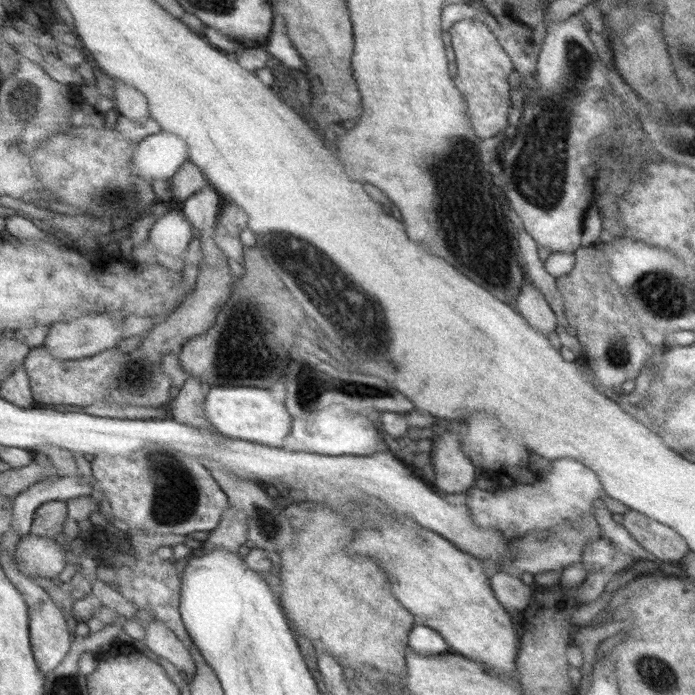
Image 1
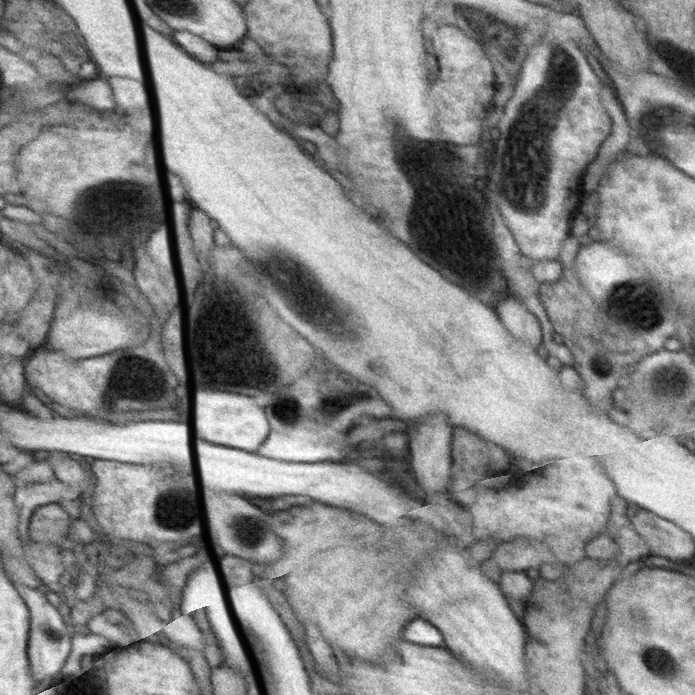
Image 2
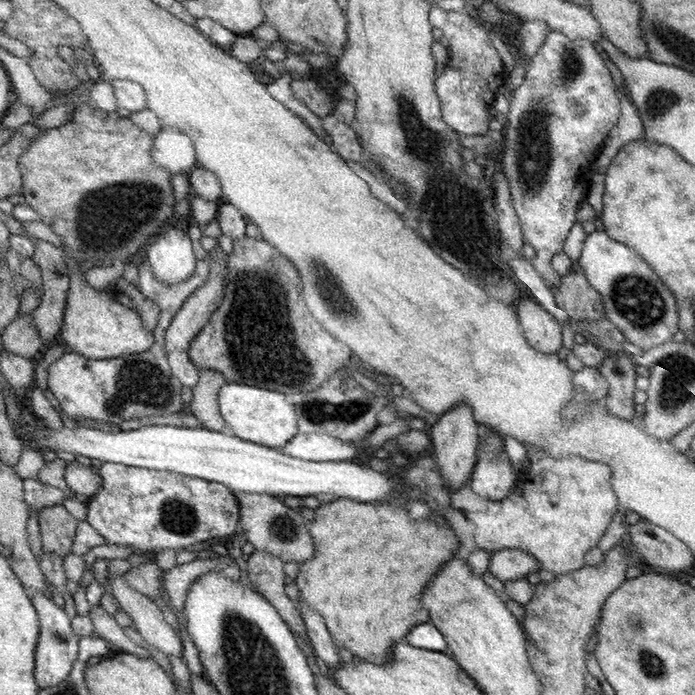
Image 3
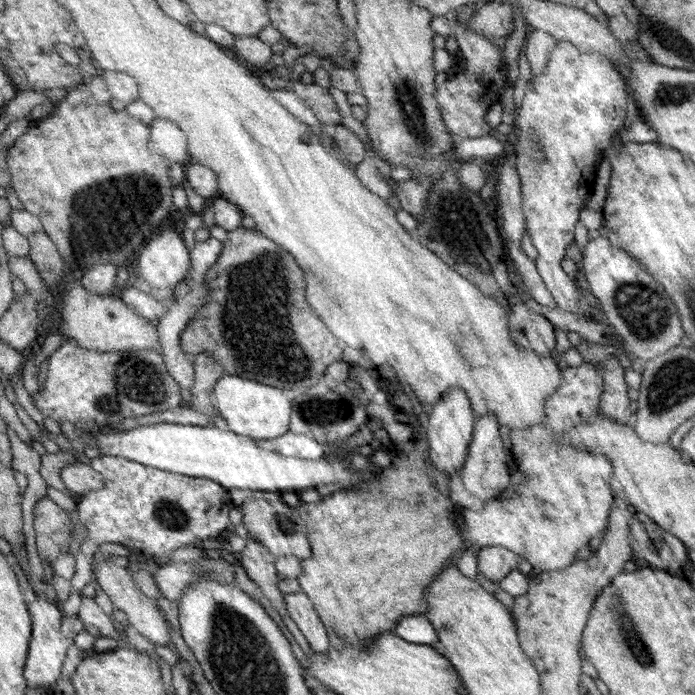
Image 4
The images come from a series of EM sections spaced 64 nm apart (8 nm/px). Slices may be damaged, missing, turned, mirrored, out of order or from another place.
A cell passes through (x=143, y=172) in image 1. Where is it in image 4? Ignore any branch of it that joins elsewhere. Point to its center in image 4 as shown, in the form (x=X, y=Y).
(x=166, y=139)

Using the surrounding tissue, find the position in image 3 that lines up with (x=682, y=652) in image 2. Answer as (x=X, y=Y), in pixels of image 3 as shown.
(x=679, y=661)

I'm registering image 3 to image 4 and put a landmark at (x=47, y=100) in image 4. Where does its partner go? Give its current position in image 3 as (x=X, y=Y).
(x=53, y=105)

